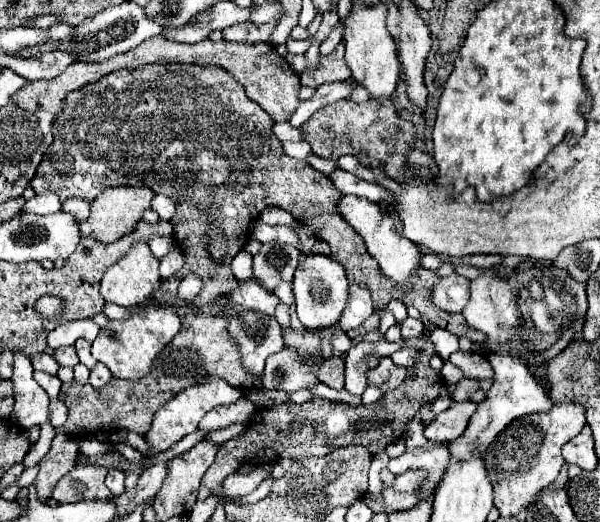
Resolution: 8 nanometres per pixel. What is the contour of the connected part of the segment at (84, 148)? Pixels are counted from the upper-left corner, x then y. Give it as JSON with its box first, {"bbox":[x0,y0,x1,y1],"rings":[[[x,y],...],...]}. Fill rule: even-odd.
{"bbox":[31,63,485,343],"rings":[[[169,63],[169,65],[145,65],[145,67],[139,67],[139,69],[121,69],[121,71],[109,73],[107,77],[103,77],[103,79],[101,79],[99,83],[95,83],[95,85],[85,85],[85,87],[81,87],[81,89],[77,89],[77,91],[73,91],[73,93],[67,95],[65,109],[63,109],[63,113],[57,117],[55,125],[53,125],[53,145],[51,145],[49,151],[45,153],[41,165],[37,167],[37,175],[35,175],[35,179],[31,181],[31,187],[35,189],[35,193],[53,191],[53,193],[57,193],[57,197],[59,197],[61,201],[71,199],[71,197],[77,197],[77,199],[83,199],[83,201],[93,201],[105,187],[115,187],[115,185],[145,185],[145,187],[153,189],[153,193],[163,193],[163,195],[167,195],[169,199],[173,199],[173,201],[177,203],[177,213],[175,213],[175,217],[171,219],[171,225],[173,225],[173,239],[175,239],[177,247],[179,247],[179,249],[183,251],[183,255],[185,255],[185,265],[183,265],[183,269],[181,269],[177,275],[181,275],[181,279],[183,279],[185,275],[195,273],[195,275],[199,275],[201,281],[203,281],[203,289],[201,289],[199,297],[193,299],[195,305],[211,303],[211,299],[221,297],[221,295],[229,293],[231,289],[235,289],[235,287],[239,285],[237,279],[233,277],[229,265],[231,265],[233,257],[245,247],[245,243],[247,243],[247,239],[249,239],[249,235],[247,235],[249,223],[251,223],[253,219],[257,219],[259,213],[261,213],[265,207],[277,205],[277,207],[289,211],[301,225],[309,227],[309,229],[313,231],[315,239],[327,241],[327,243],[329,243],[329,247],[331,247],[331,259],[337,261],[337,263],[341,263],[341,265],[345,267],[345,271],[347,271],[347,281],[349,281],[349,283],[363,283],[363,285],[369,287],[375,309],[385,309],[389,301],[399,299],[405,307],[409,307],[409,305],[417,307],[419,313],[421,313],[425,319],[429,319],[435,327],[449,329],[453,335],[457,335],[457,337],[467,337],[467,339],[471,339],[473,343],[483,343],[485,337],[483,337],[479,331],[469,329],[469,325],[465,323],[465,319],[463,319],[461,313],[445,313],[445,311],[437,309],[437,307],[431,305],[431,303],[429,303],[429,307],[427,307],[429,289],[439,281],[439,277],[437,277],[433,271],[427,269],[427,277],[423,279],[425,283],[417,283],[417,285],[413,285],[411,289],[409,289],[407,285],[401,285],[401,287],[399,287],[397,283],[389,281],[389,277],[385,277],[385,275],[381,273],[377,261],[367,253],[367,249],[365,249],[365,245],[363,245],[363,239],[361,239],[361,237],[343,221],[343,217],[339,215],[339,211],[337,211],[337,199],[341,197],[341,193],[333,187],[333,183],[329,181],[329,177],[323,175],[323,173],[317,173],[311,165],[307,165],[307,163],[303,163],[303,161],[299,161],[299,159],[293,159],[293,157],[285,155],[285,151],[283,151],[283,147],[281,147],[281,141],[273,135],[271,127],[273,127],[273,119],[271,119],[257,103],[253,103],[251,99],[247,99],[243,87],[241,87],[225,69],[221,69],[221,67],[213,67],[213,65],[201,65],[201,67],[199,67],[199,65],[171,65],[171,63]],[[213,221],[219,221],[219,223],[223,225],[227,237],[229,237],[229,251],[225,253],[223,261],[217,263],[217,267],[215,267],[215,263],[211,261],[211,257],[209,257],[207,251],[205,251],[205,233],[207,233],[207,229],[209,229],[209,225],[211,225]]]}

